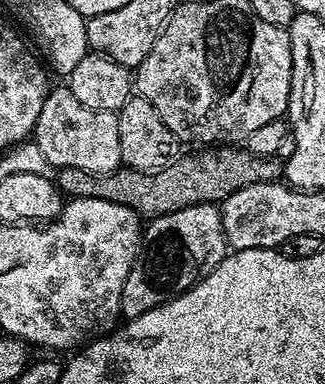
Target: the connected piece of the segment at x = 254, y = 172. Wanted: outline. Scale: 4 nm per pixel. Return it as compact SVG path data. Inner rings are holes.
M216 145L198 153L185 152L168 166L156 171L119 167L108 175L90 175L88 171L69 166L59 168L56 184L69 198L96 198L124 204L140 216L153 219L190 205L220 203L246 185L273 183L283 176L283 162L273 155L256 154L242 145Z

